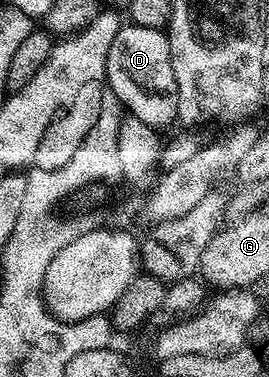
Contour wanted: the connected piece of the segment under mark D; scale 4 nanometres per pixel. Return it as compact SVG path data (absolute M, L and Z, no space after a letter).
M133 23L121 26L107 56L105 80L117 102L142 123L161 127L177 120L177 84L170 59L169 39L162 29L144 28Z

